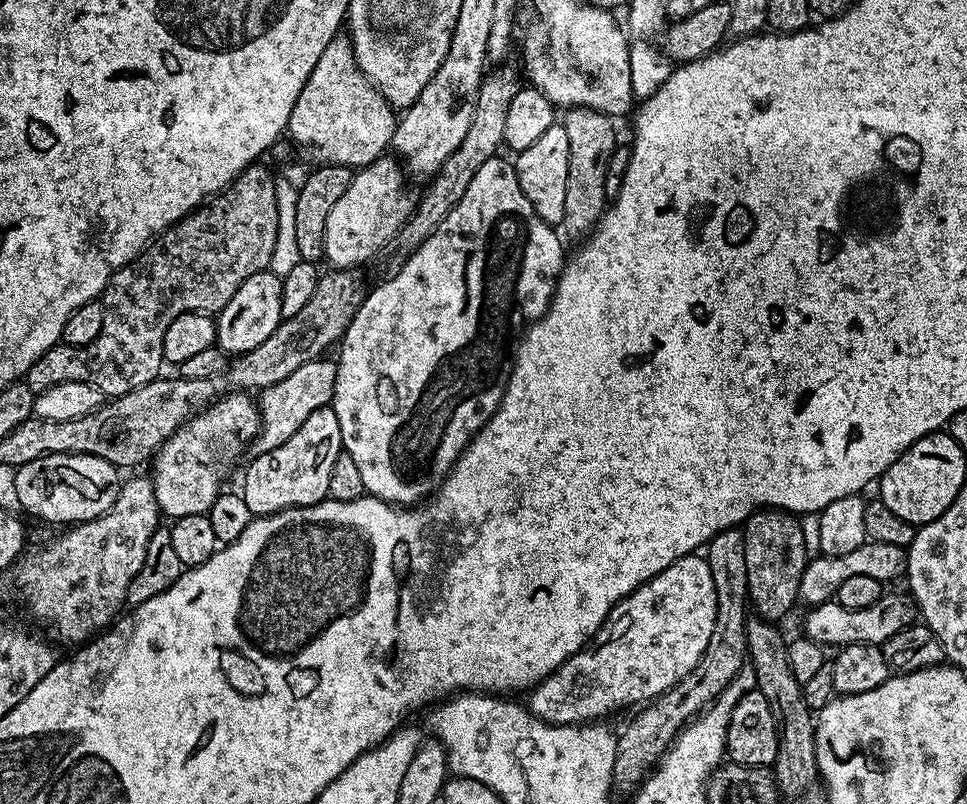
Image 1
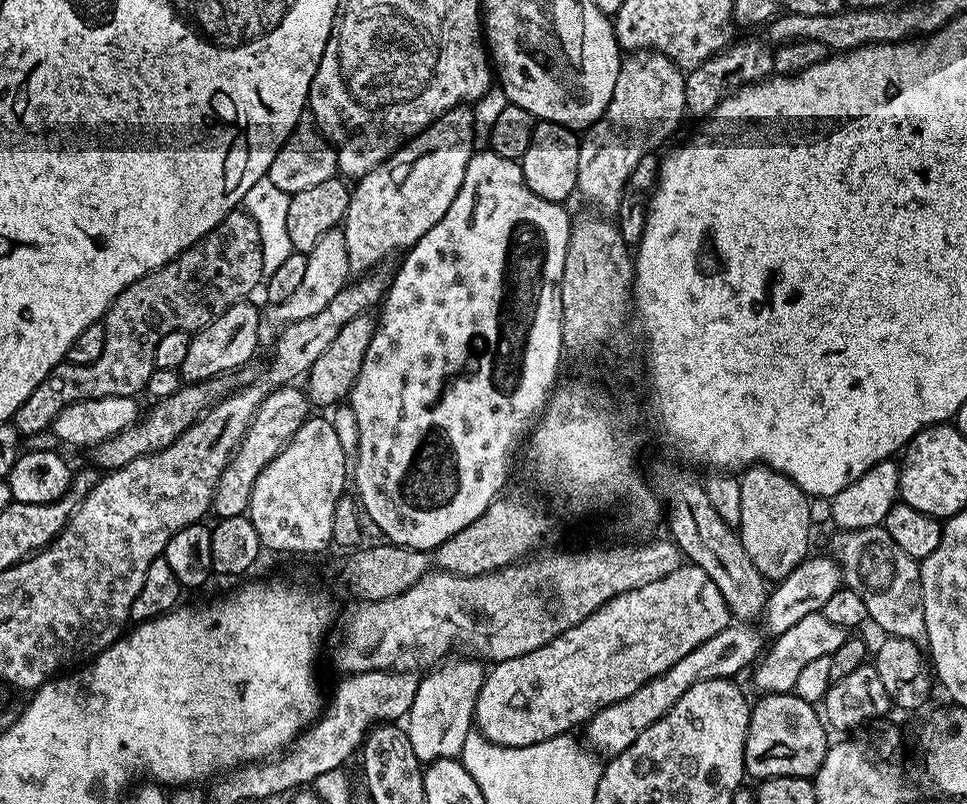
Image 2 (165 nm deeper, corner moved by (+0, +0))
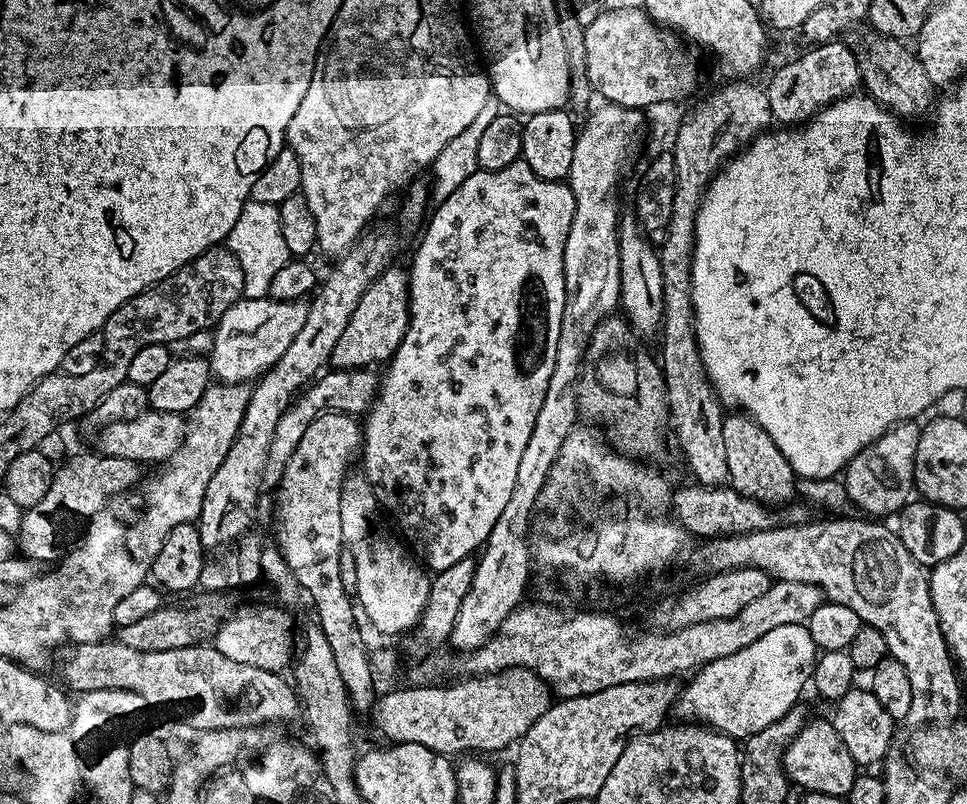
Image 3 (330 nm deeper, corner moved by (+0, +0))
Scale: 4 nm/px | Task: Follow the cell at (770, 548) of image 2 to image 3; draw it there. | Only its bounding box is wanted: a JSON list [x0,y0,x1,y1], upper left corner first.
[722,414,798,506]

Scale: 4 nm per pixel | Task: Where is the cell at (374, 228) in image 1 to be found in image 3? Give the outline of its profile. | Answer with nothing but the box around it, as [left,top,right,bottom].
[212,298,308,384]

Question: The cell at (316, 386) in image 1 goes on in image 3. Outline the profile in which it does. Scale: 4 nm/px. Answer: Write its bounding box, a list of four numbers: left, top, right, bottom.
[330,266,408,368]

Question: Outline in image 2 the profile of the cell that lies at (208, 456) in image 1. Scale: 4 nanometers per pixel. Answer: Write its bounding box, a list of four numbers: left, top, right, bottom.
[211,383,310,519]

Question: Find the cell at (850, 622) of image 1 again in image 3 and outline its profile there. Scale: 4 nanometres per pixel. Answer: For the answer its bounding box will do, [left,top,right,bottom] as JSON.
[674,624,817,742]

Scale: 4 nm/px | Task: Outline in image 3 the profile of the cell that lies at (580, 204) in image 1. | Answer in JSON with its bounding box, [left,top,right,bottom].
[576,315,670,462]

